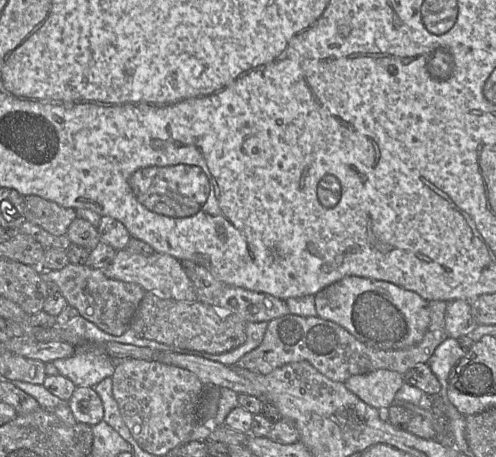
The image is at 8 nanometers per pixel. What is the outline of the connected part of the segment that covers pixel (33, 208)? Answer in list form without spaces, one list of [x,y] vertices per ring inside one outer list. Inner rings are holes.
[[[36,195],[24,196],[26,220],[40,226],[53,236],[65,235],[69,225],[77,217],[73,208],[65,208]]]

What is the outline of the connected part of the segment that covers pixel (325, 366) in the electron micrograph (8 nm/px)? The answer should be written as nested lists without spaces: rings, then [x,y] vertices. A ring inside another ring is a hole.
[[[428,301],[430,324],[423,339],[416,345],[397,350],[378,350],[368,347],[345,328],[319,316],[303,317],[288,314],[268,322],[262,343],[244,355],[237,366],[266,375],[288,363],[306,361],[333,381],[345,382],[354,375],[387,369],[404,374],[417,364],[428,363],[435,349],[448,337],[445,327],[447,302]]]

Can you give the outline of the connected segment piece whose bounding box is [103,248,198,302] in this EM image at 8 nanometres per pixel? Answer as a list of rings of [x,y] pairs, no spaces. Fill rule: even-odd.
[[[127,248],[116,252],[112,262],[103,269],[108,278],[140,285],[146,292],[156,292],[182,302],[198,301],[194,284],[179,260],[171,255],[155,252],[142,255]]]

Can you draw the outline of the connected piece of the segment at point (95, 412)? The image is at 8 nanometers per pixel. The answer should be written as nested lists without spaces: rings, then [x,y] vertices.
[[[76,386],[67,404],[77,422],[93,426],[103,420],[103,405],[92,387]]]

